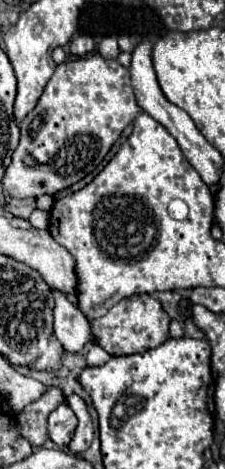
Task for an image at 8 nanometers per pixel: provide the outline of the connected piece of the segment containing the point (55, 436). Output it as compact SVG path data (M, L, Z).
M61 403L51 415L49 415L49 439L57 447L67 447L77 427L77 417L71 411L67 403Z

